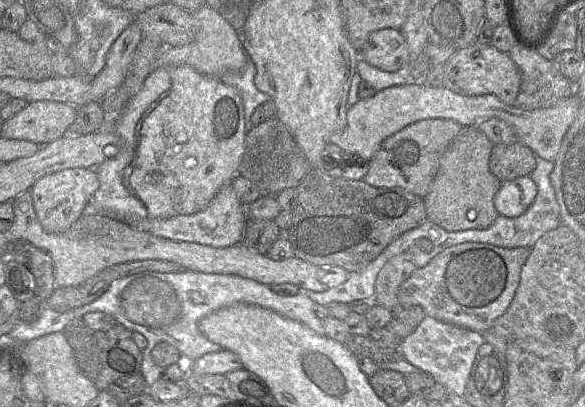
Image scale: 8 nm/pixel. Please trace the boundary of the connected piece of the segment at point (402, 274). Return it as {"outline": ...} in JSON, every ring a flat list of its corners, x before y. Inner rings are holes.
{"outline":[[401,257,390,259,379,271,375,282,374,303,393,312,400,309,398,291,417,267]]}

